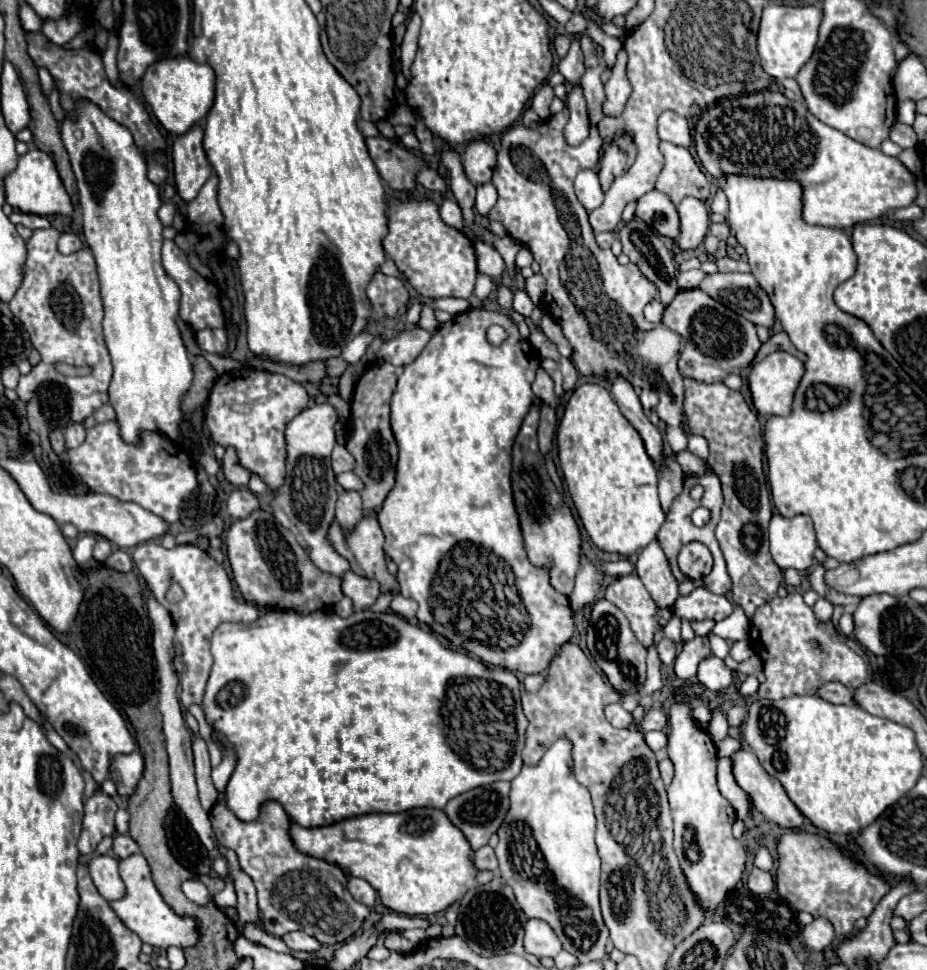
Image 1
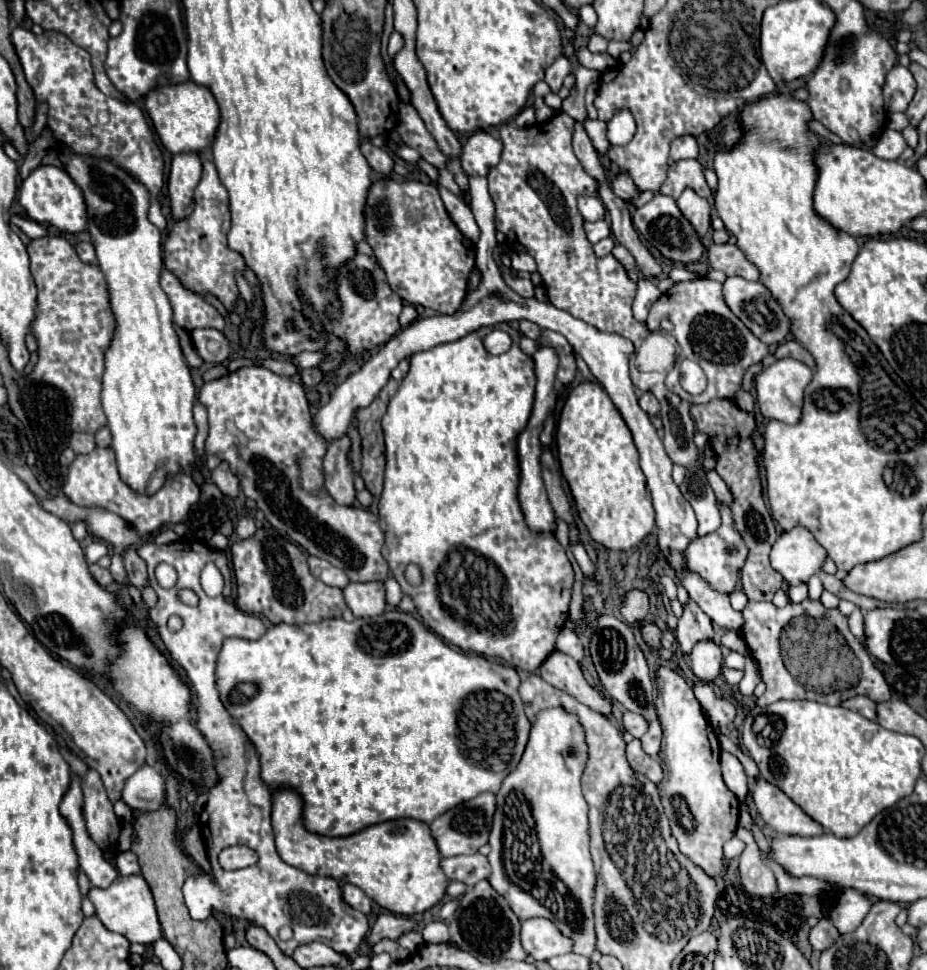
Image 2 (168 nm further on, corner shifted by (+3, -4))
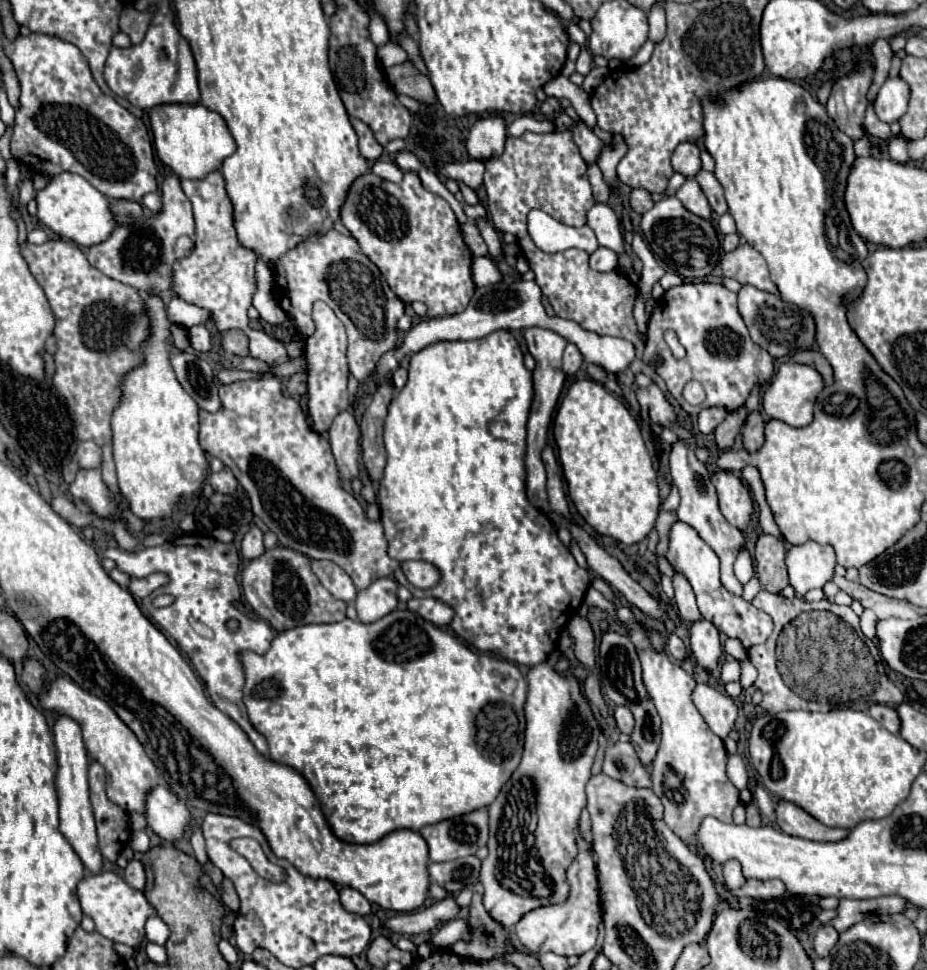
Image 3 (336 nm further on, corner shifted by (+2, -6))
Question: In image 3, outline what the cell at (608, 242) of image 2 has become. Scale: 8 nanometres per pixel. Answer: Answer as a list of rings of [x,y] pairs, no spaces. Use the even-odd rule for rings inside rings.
[[[600,246],[594,254],[590,254],[590,268],[598,270],[598,272],[610,272],[618,268],[618,256],[610,250]]]

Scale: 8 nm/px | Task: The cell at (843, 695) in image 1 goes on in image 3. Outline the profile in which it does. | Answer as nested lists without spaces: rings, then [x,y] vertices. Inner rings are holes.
[[[870,704],[868,714],[876,722],[880,722],[886,730],[890,730],[892,734],[898,734],[898,714],[894,712],[894,708],[888,708],[884,704]]]

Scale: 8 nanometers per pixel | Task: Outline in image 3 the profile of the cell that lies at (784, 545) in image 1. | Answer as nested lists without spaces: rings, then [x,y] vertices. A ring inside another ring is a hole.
[[[812,540],[792,546],[786,552],[788,578],[796,596],[804,596],[812,588],[822,588],[828,580],[832,580],[834,566],[834,550]]]

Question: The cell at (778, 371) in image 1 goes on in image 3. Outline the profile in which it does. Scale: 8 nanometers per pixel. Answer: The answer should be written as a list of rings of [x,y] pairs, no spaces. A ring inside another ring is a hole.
[[[784,362],[784,364],[780,364],[776,374],[764,388],[764,394],[762,394],[764,412],[770,418],[782,420],[794,428],[808,426],[812,420],[812,408],[814,408],[816,396],[822,388],[824,388],[822,376],[814,368],[810,368],[806,364],[796,364],[796,362]]]

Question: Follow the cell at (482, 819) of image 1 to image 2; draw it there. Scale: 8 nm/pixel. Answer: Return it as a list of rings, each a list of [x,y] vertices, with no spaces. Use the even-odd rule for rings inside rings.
[[[485,792],[485,794],[479,794],[471,800],[455,806],[453,810],[441,814],[439,818],[435,818],[429,828],[431,828],[431,834],[437,842],[441,858],[459,856],[459,854],[475,854],[483,844],[487,844],[493,812],[495,812],[495,794]]]

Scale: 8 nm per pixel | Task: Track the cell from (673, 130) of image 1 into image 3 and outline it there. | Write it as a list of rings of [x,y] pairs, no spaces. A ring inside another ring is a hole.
[[[684,142],[672,154],[672,168],[684,176],[694,176],[700,170],[700,150],[696,144]]]

